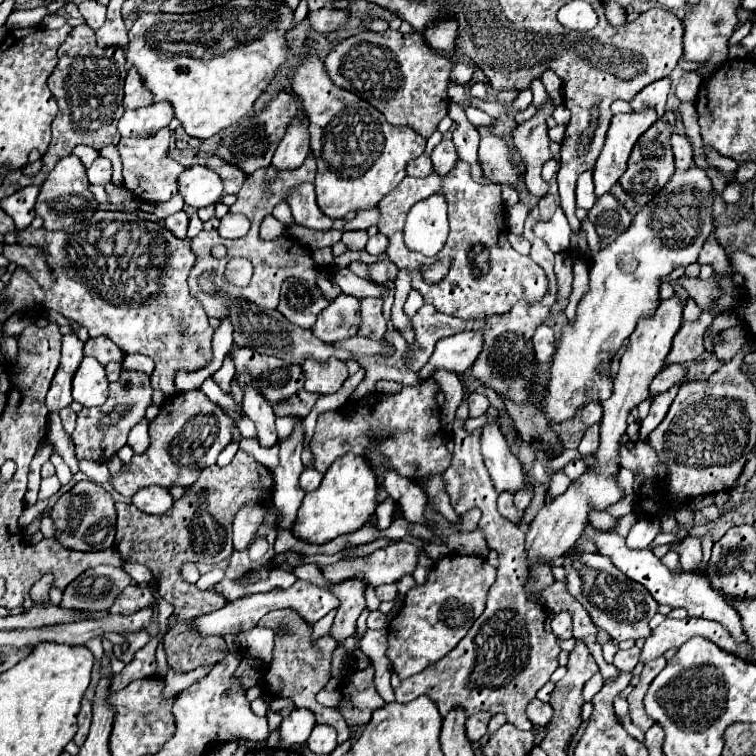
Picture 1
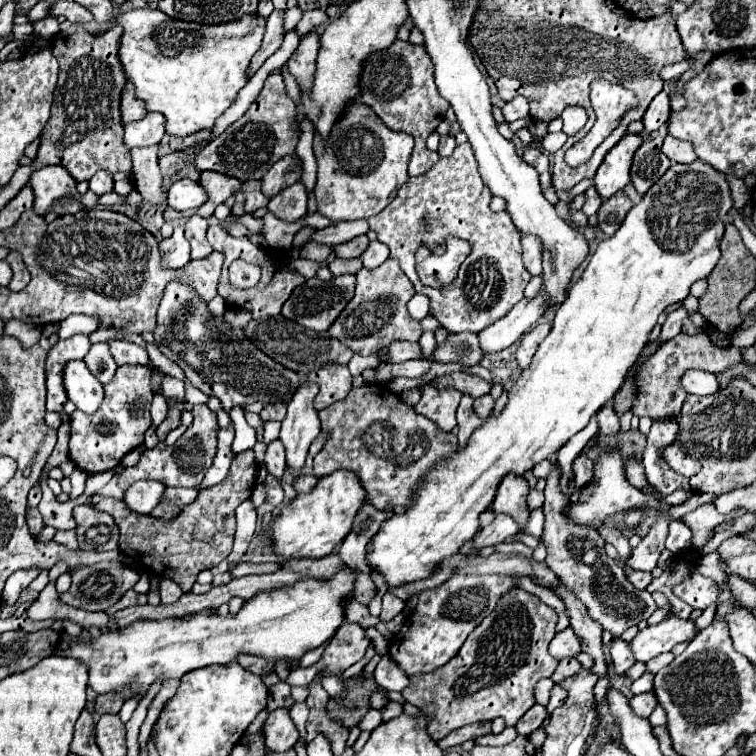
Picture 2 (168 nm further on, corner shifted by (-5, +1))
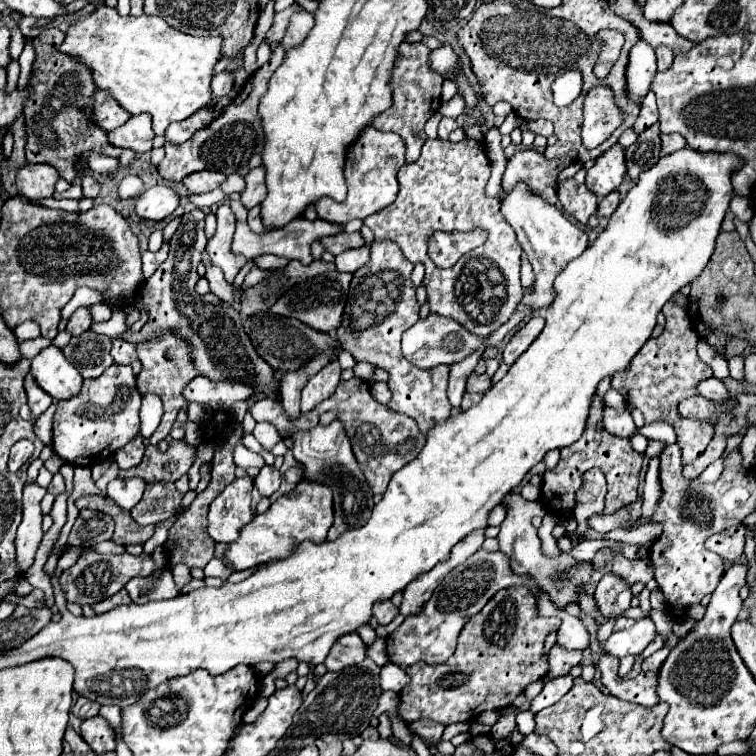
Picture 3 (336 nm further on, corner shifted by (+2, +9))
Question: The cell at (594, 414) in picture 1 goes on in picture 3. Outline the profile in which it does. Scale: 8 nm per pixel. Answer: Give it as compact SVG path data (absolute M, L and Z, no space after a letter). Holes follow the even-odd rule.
M605 407L603 425L605 425L605 429L609 433L613 433L617 437L625 437L625 439L631 439L637 433L637 427L633 423L633 417L627 411L617 411L617 409Z

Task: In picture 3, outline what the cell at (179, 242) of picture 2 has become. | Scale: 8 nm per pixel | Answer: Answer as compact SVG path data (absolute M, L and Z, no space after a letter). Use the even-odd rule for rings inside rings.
M165 243L157 253L149 253L145 251L143 253L143 277L151 277L155 273L155 269L167 259L167 251L169 251L169 245Z

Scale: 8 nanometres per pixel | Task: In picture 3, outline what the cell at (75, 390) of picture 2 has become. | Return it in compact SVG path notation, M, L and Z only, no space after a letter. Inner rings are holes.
M51 345L31 359L31 375L35 383L53 399L71 399L81 391L83 377L63 357L61 349Z

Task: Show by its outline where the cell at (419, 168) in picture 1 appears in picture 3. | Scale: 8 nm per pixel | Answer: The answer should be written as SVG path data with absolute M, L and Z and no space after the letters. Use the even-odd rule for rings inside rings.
M403 43L399 47L399 55L395 61L395 69L393 69L393 105L387 109L387 113L375 117L373 127L379 131L393 131L397 135L401 135L401 139L405 141L407 147L407 163L417 161L423 143L427 141L427 135L423 131L427 119L439 109L441 105L441 85L443 85L443 77L439 77L439 73L435 73L429 65L429 47L425 47L423 43Z

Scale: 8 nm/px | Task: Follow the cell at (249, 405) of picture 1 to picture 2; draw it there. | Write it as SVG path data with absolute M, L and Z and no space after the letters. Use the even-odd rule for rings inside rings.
M274 439L272 443L268 443L266 449L266 469L274 475L274 477L282 477L284 469L286 469L286 459L284 459L284 445L280 439Z

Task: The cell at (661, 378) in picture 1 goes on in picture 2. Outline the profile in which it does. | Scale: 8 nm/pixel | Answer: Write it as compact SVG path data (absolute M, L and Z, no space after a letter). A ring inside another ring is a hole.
M688 369L682 375L682 387L686 389L686 393L694 393L694 395L712 395L718 391L718 381L712 373L700 371L700 369Z

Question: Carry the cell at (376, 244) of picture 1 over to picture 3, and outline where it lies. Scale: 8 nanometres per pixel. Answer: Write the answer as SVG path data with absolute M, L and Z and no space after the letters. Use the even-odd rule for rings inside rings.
M369 245L345 251L335 257L335 269L339 273L355 273L359 267L363 267L369 261Z

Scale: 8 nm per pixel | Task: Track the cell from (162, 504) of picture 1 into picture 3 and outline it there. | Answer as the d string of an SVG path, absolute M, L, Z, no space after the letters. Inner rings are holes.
M113 479L107 487L107 495L123 509L133 509L145 491L145 483L141 479Z

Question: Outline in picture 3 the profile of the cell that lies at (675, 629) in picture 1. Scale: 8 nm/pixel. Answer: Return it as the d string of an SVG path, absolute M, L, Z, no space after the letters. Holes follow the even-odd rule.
M643 617L643 619L635 621L633 627L615 631L603 643L603 653L613 655L617 659L621 659L625 655L641 655L643 649L653 641L655 635L657 635L657 631L655 631L653 621L649 617Z

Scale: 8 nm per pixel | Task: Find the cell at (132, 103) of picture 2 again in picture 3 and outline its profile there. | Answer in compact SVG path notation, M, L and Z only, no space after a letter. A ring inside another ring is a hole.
M97 91L93 97L89 117L101 129L113 131L115 127L121 127L131 115L127 115L127 111L121 105L117 105L117 101L113 101L113 97L107 91Z

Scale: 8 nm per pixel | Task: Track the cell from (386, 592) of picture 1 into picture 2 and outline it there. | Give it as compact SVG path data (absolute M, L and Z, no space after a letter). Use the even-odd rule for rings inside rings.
M386 591L384 597L382 597L382 613L380 613L380 619L382 619L382 621L390 621L390 619L394 619L402 609L404 609L404 603L400 601L400 597L396 597L394 593Z

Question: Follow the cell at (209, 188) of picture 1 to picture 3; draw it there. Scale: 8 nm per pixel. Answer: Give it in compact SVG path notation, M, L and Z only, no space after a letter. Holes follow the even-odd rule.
M155 185L135 199L135 213L147 221L167 219L179 205L179 195L167 185Z

